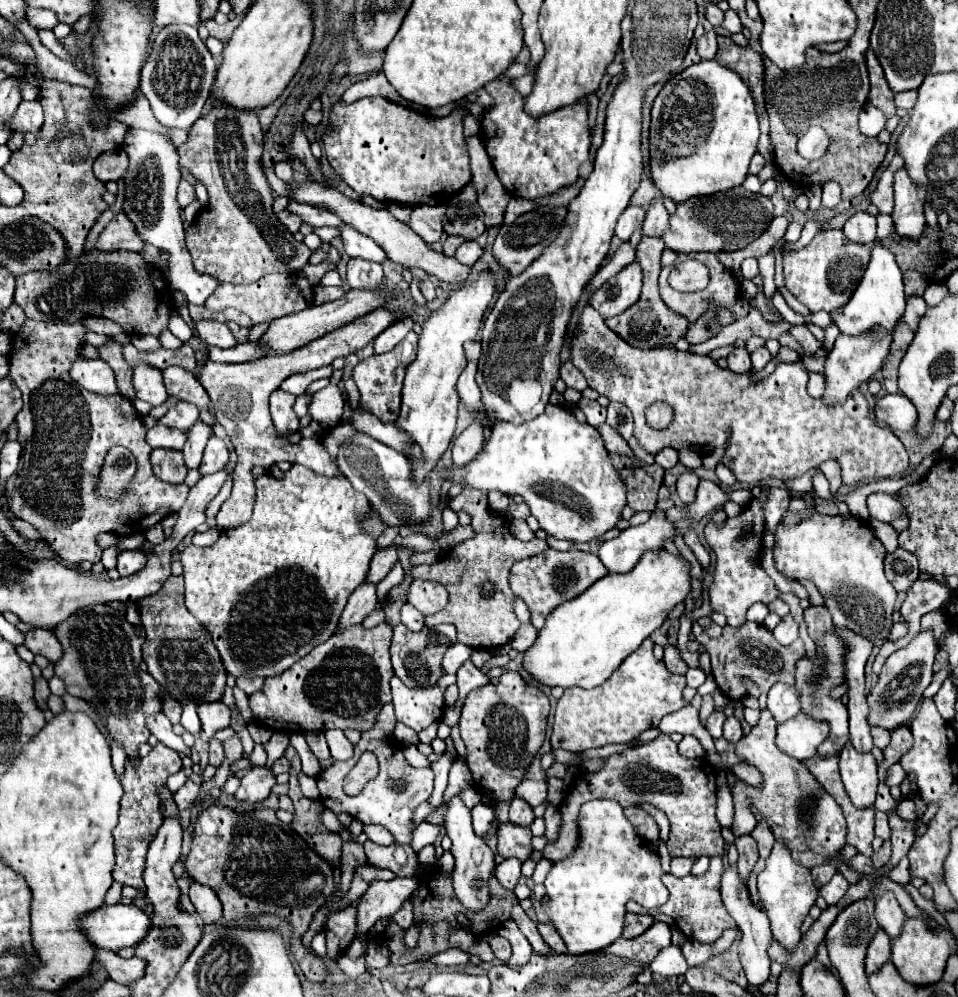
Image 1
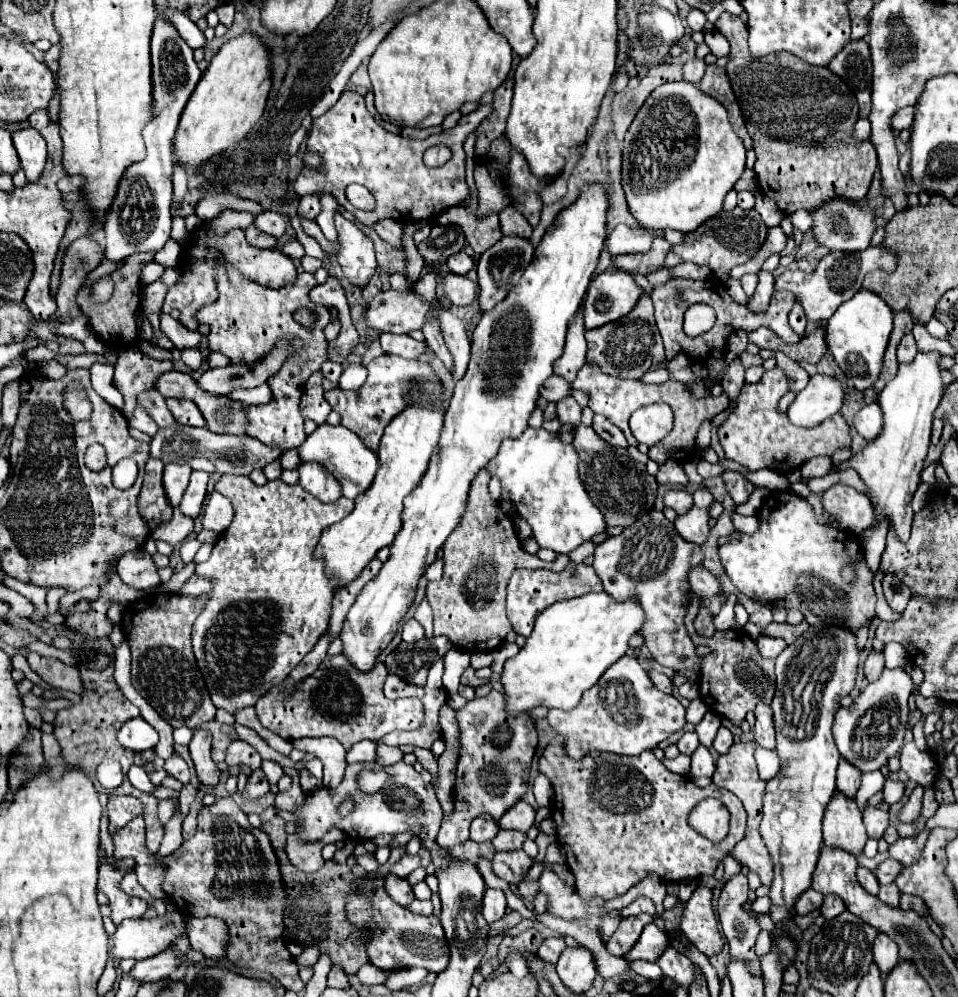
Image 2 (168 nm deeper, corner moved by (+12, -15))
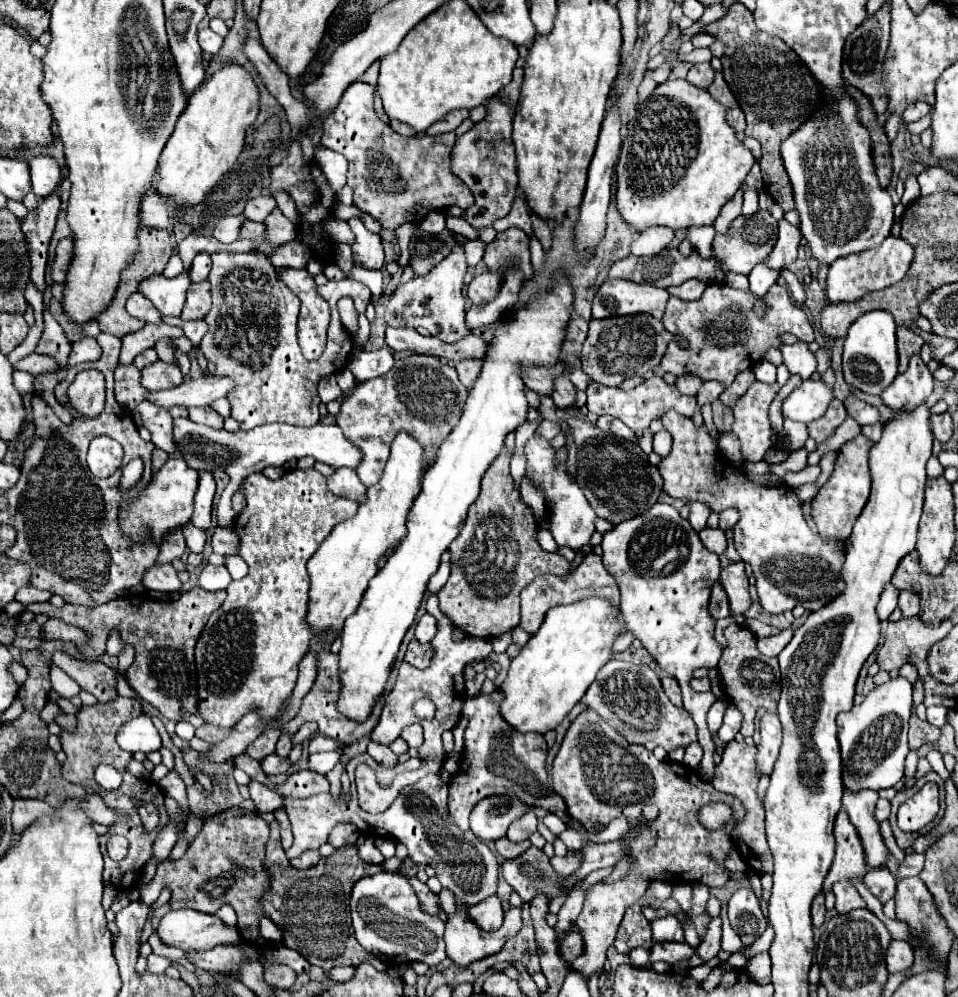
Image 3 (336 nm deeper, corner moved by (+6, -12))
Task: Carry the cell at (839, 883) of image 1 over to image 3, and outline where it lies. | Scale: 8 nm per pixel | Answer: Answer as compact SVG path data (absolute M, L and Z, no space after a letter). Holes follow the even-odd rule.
M836 882L834 884L834 896L836 896L836 912L838 914L846 914L854 908L864 908L864 900L858 896L856 888L852 886L852 882Z

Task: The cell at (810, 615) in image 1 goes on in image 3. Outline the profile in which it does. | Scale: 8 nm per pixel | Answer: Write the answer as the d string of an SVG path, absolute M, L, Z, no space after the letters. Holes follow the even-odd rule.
M746 620L744 622L746 628L750 628L754 632L756 638L766 638L766 636L772 636L772 634L778 634L782 632L782 628L776 628L776 626L770 626L770 624L764 624L760 620Z

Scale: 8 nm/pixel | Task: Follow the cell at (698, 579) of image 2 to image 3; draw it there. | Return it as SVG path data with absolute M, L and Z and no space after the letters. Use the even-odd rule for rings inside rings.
M734 562L726 568L720 570L720 580L718 580L728 594L730 610L736 614L742 614L750 606L750 596L748 596L748 576L744 574L744 564Z

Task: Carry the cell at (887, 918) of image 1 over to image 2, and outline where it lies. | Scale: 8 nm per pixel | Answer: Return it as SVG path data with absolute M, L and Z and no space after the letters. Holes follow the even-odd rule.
M880 933L876 937L872 951L874 951L874 963L880 967L882 975L888 975L896 967L896 963L900 961L896 943L888 935L884 935L884 933Z

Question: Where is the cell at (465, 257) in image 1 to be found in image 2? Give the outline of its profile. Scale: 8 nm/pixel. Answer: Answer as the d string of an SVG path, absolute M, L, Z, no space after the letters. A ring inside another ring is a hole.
M458 251L456 255L450 255L450 257L448 257L448 263L446 263L446 265L450 267L452 273L456 273L456 275L466 275L466 273L474 267L474 261L472 261L472 257L466 255L464 251Z

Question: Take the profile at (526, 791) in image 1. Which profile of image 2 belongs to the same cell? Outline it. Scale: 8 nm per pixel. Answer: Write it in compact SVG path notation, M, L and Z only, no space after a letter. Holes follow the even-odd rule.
M518 801L512 809L508 809L508 813L502 815L498 823L502 829L528 833L528 829L534 825L534 817L536 817L536 811L526 801Z

